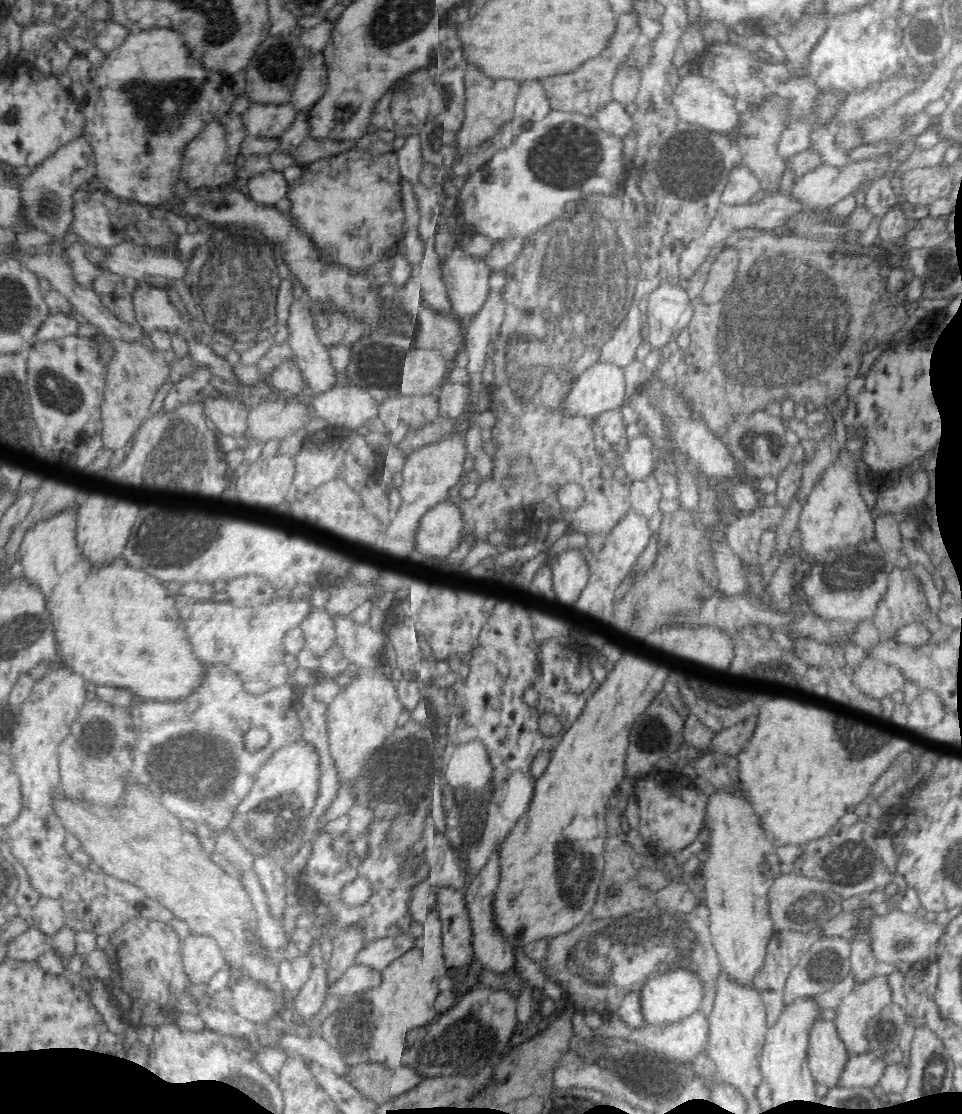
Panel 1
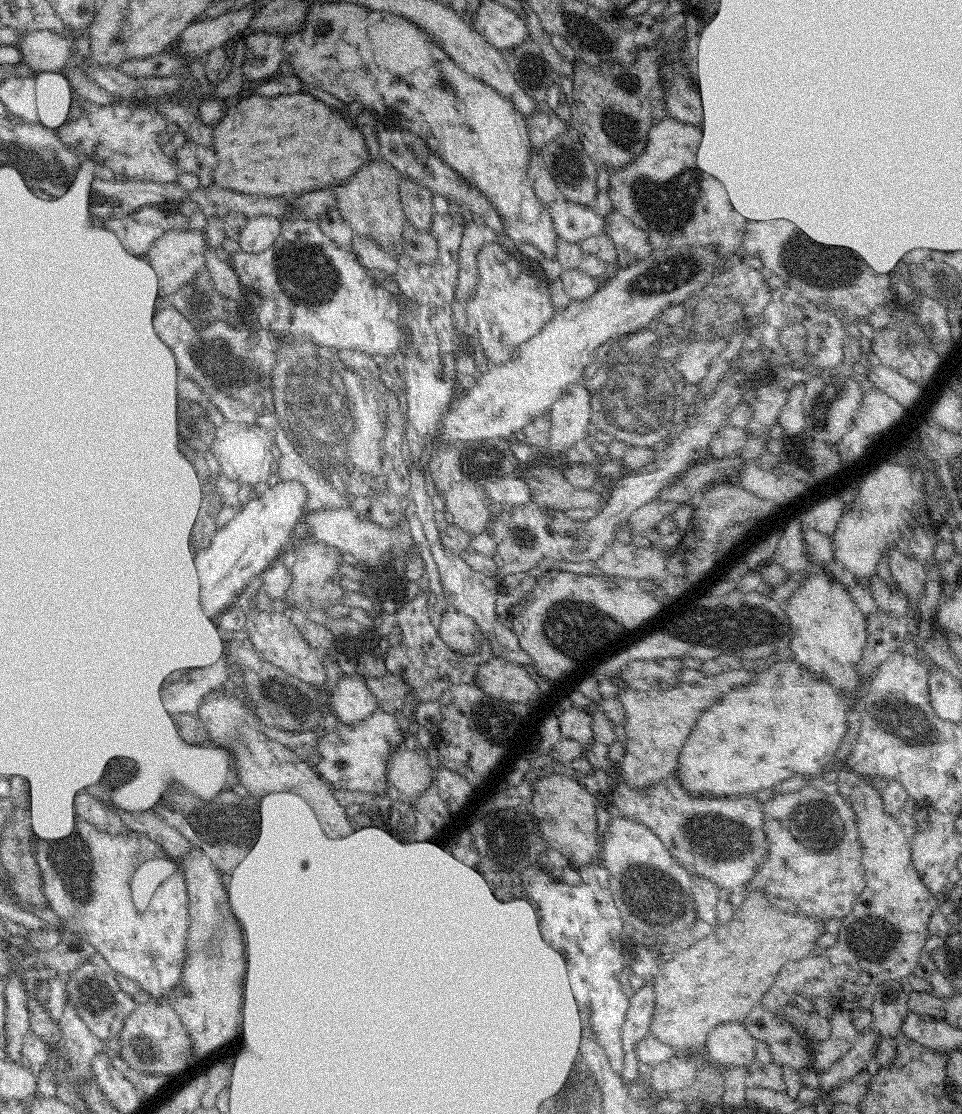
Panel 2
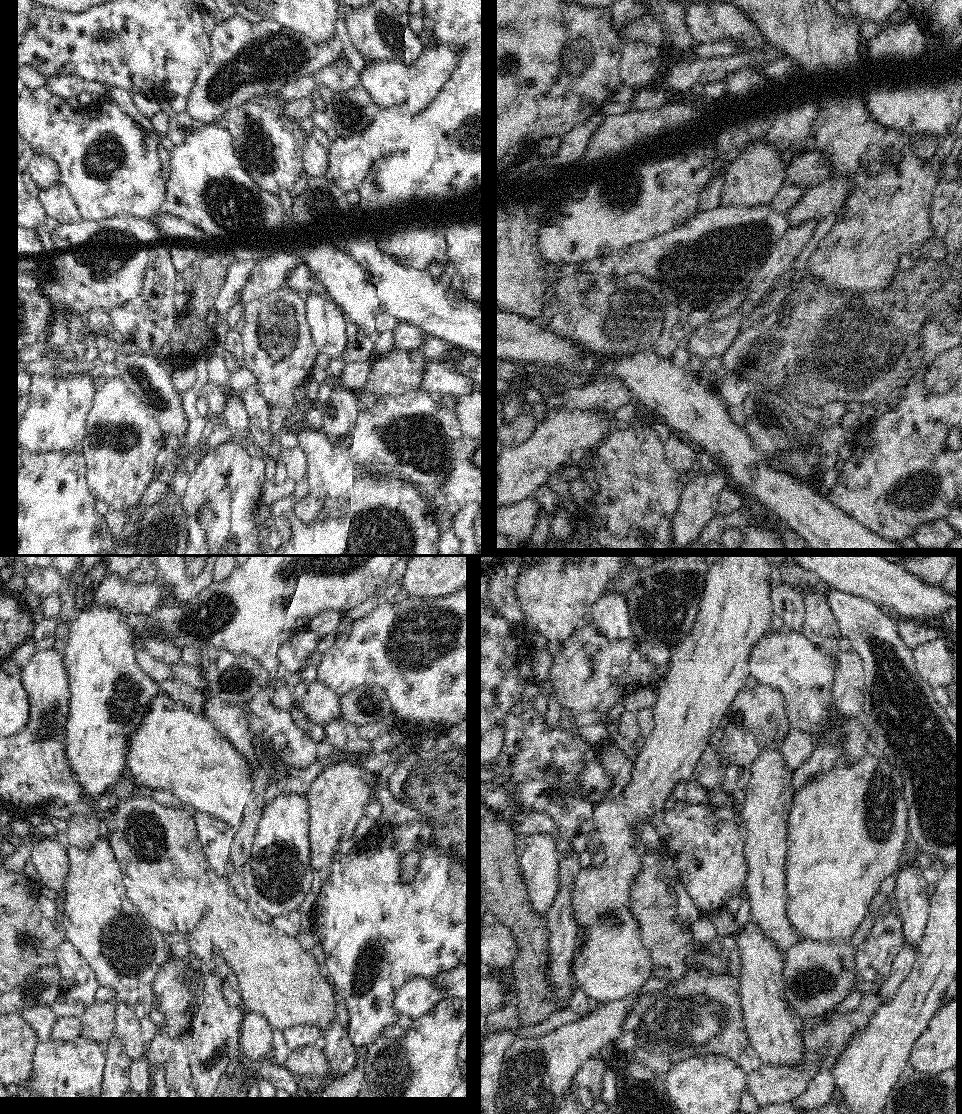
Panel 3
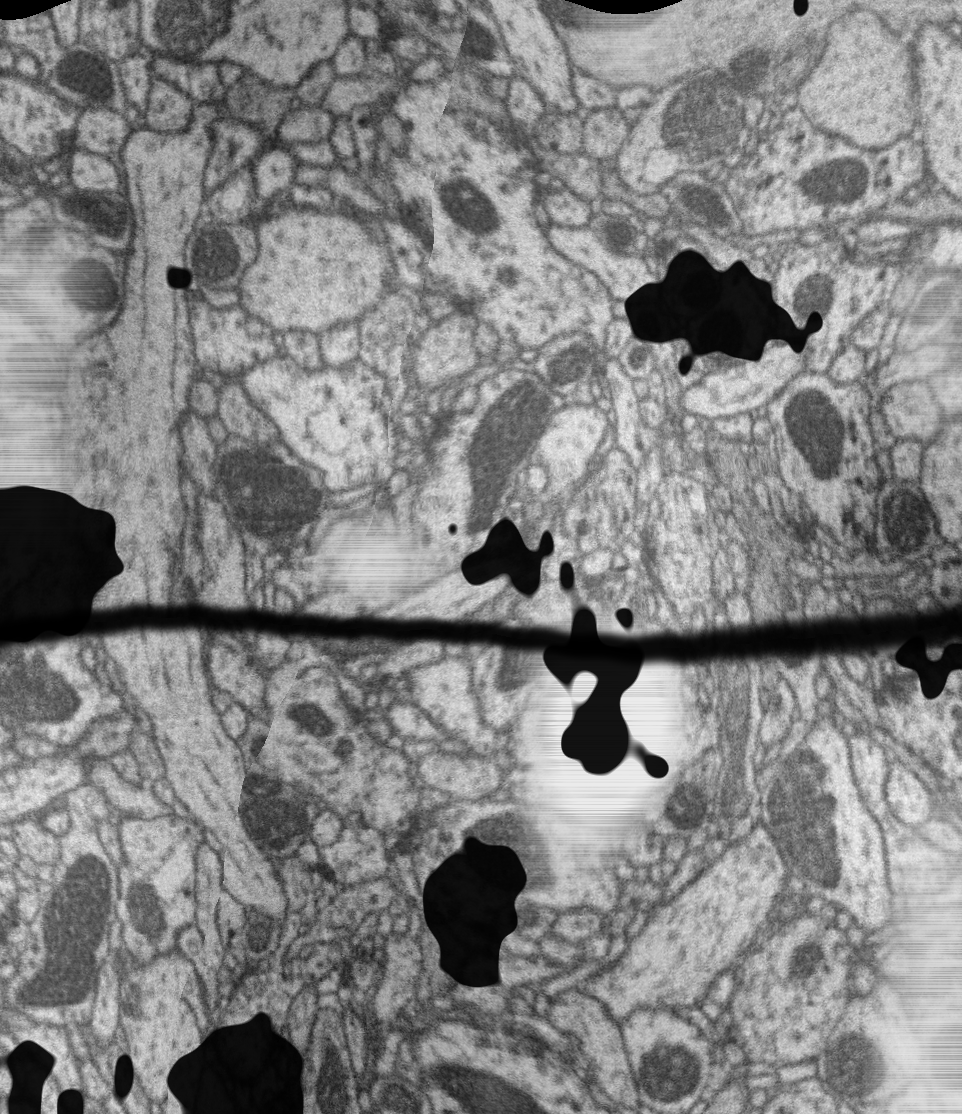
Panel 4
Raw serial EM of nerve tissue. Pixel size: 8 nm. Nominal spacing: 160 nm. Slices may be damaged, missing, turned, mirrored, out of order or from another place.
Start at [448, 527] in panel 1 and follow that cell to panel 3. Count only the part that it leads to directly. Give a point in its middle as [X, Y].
[519, 521]

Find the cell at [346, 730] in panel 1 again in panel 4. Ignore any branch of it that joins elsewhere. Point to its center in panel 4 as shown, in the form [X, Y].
[600, 1042]

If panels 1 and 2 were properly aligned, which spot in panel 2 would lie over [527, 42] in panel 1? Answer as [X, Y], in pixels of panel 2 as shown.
[325, 155]

